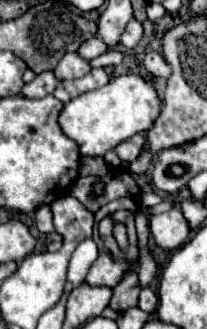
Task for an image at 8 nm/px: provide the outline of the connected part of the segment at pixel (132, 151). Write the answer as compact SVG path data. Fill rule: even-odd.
M137 133L137 135L133 135L131 139L119 143L113 151L119 155L119 159L131 163L131 161L135 161L135 159L141 155L143 147L145 147L145 137L143 137L141 133Z

